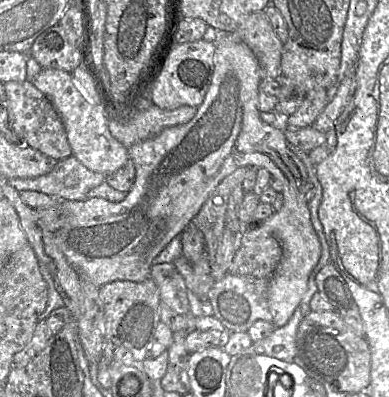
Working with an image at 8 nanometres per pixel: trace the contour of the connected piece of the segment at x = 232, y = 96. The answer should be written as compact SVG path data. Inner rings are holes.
M218 30L212 81L194 118L188 123L168 127L157 136L128 148L129 157L135 164L136 178L124 200L112 202L101 197L65 200L30 190L20 191L19 196L23 203L33 209L62 207L66 210L67 221L54 233L55 244L83 279L101 287L114 281L141 282L150 278L154 259L191 224L211 192L225 177L240 167L264 168L283 186L282 208L260 223L279 240L282 247L280 262L268 286L268 304L273 324L282 327L300 305L308 289L310 275L321 257L321 242L311 223L307 206L315 186L321 185L316 174L316 164L308 153L294 149L287 142L282 120L278 124L267 124L261 120L258 109L260 65L253 51L229 33L232 32Z

